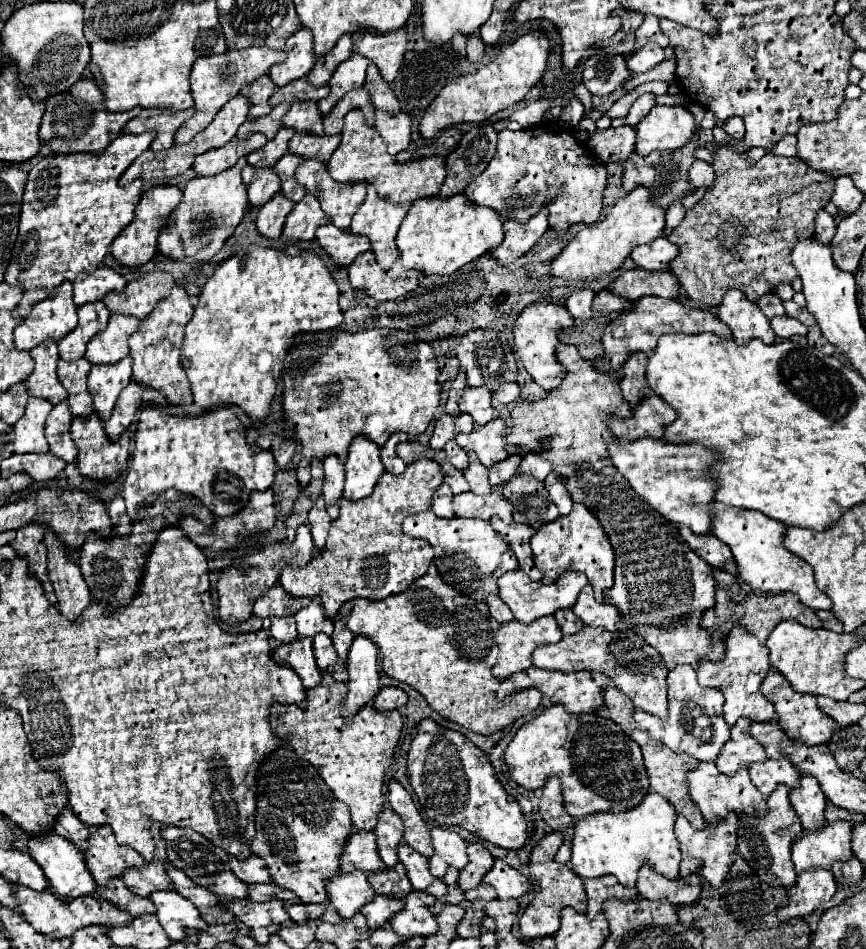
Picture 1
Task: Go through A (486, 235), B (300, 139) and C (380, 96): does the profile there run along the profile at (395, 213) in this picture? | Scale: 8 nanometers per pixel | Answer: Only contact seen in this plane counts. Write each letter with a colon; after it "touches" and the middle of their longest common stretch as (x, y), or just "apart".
A: touches (395, 238)
B: apart
C: apart

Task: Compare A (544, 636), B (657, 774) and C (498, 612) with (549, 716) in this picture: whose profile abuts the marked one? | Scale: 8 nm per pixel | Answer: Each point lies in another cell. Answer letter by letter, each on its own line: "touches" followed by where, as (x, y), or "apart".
A: apart
B: touches (643, 759)
C: apart

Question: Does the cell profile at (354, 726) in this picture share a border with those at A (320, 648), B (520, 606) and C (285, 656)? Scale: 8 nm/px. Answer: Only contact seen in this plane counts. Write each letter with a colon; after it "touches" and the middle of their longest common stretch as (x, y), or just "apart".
A: touches (333, 677)
B: apart
C: touches (318, 685)

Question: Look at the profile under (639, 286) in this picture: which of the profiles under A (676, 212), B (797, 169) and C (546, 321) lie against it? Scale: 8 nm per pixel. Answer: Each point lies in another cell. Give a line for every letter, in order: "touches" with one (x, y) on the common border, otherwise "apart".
A: apart
B: touches (676, 278)
C: apart

